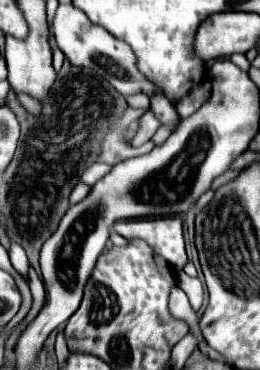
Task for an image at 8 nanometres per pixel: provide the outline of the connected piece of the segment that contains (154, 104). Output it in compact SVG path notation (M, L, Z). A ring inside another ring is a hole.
M152 94L152 96L150 96L150 108L152 108L154 114L160 118L162 124L170 124L170 122L174 122L174 120L178 118L174 104L168 102L168 98L162 96L162 94Z

